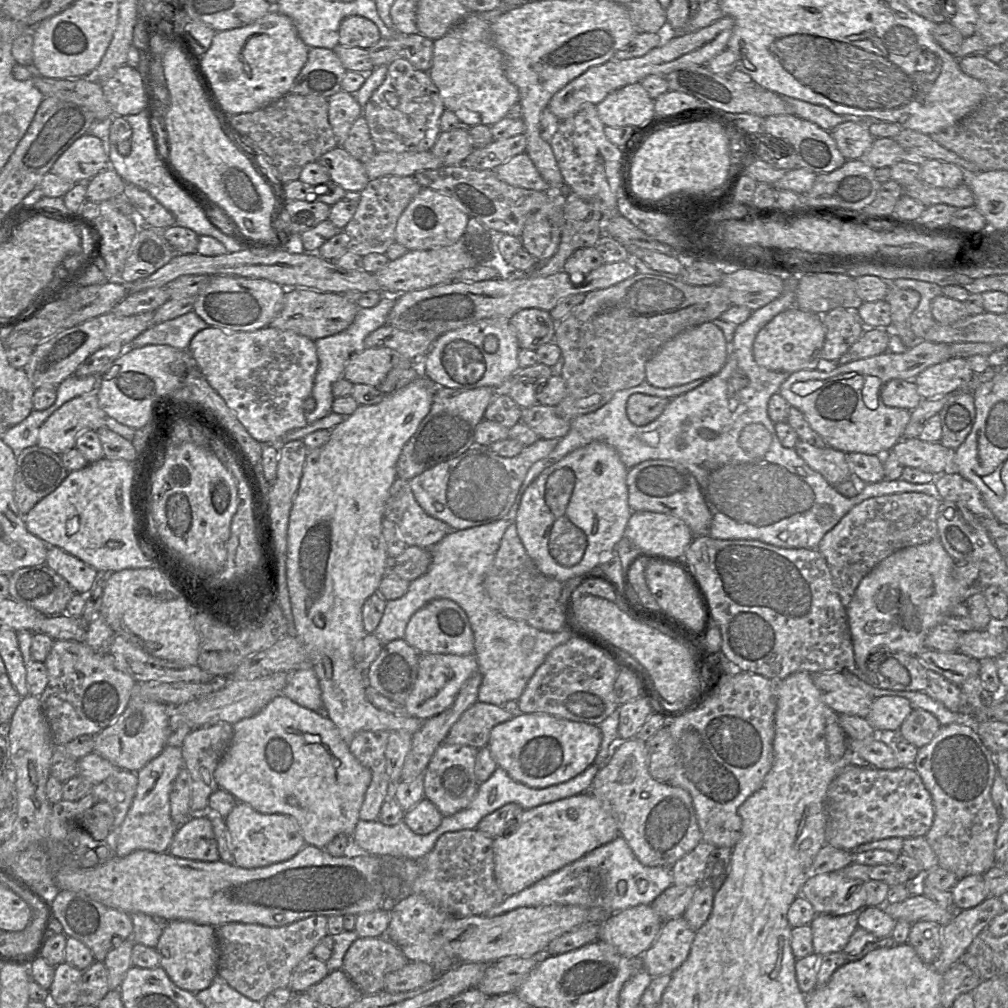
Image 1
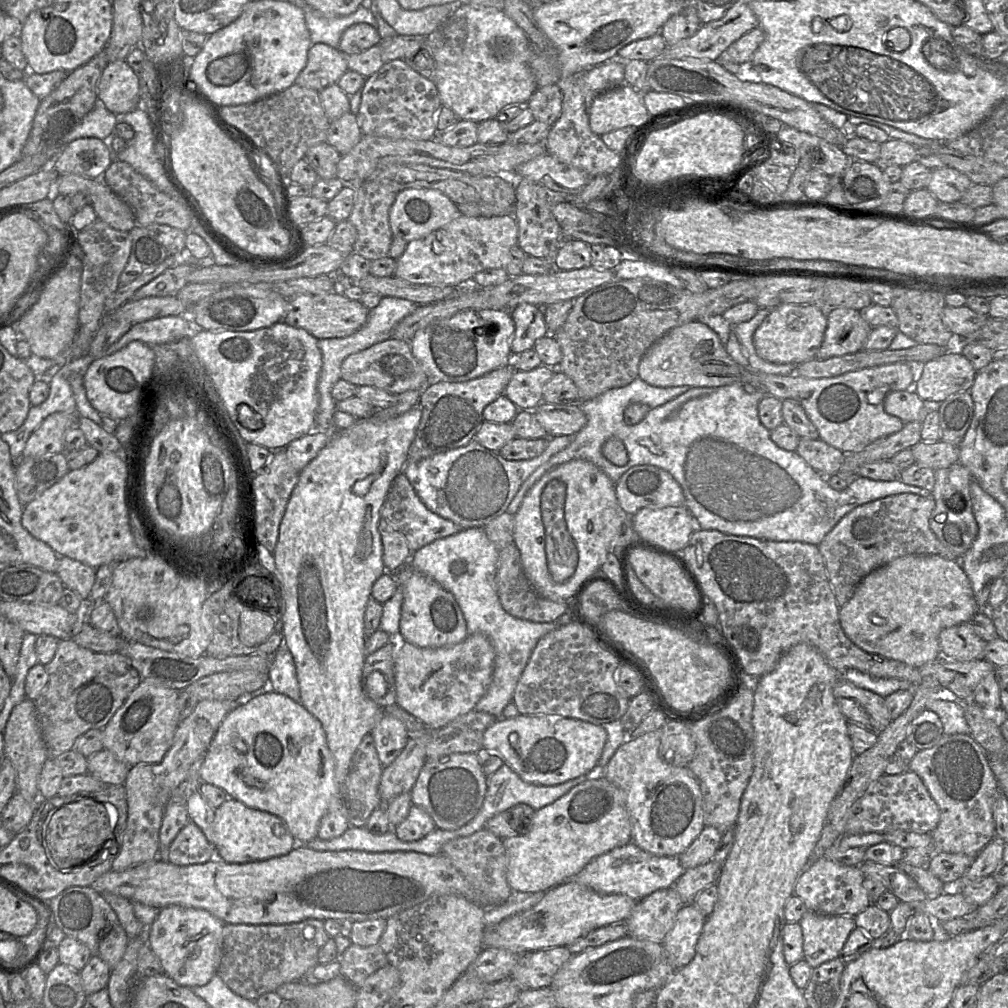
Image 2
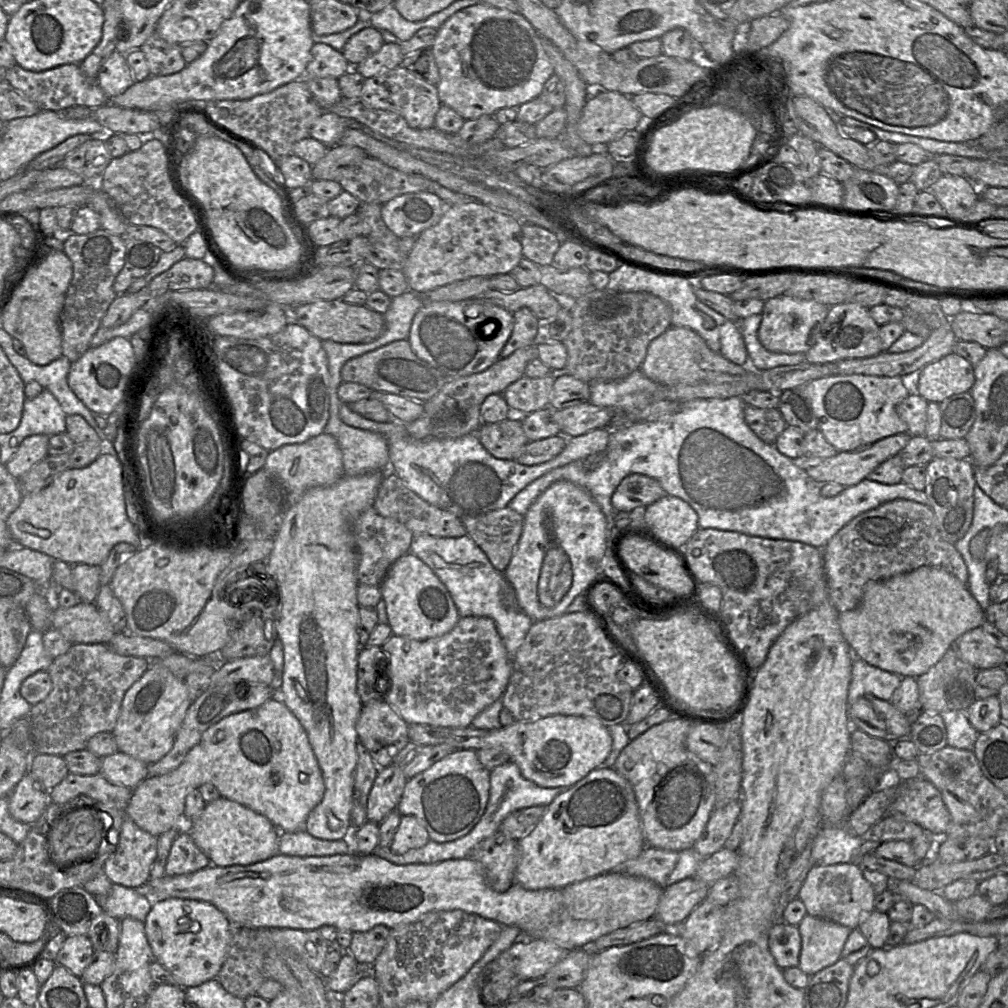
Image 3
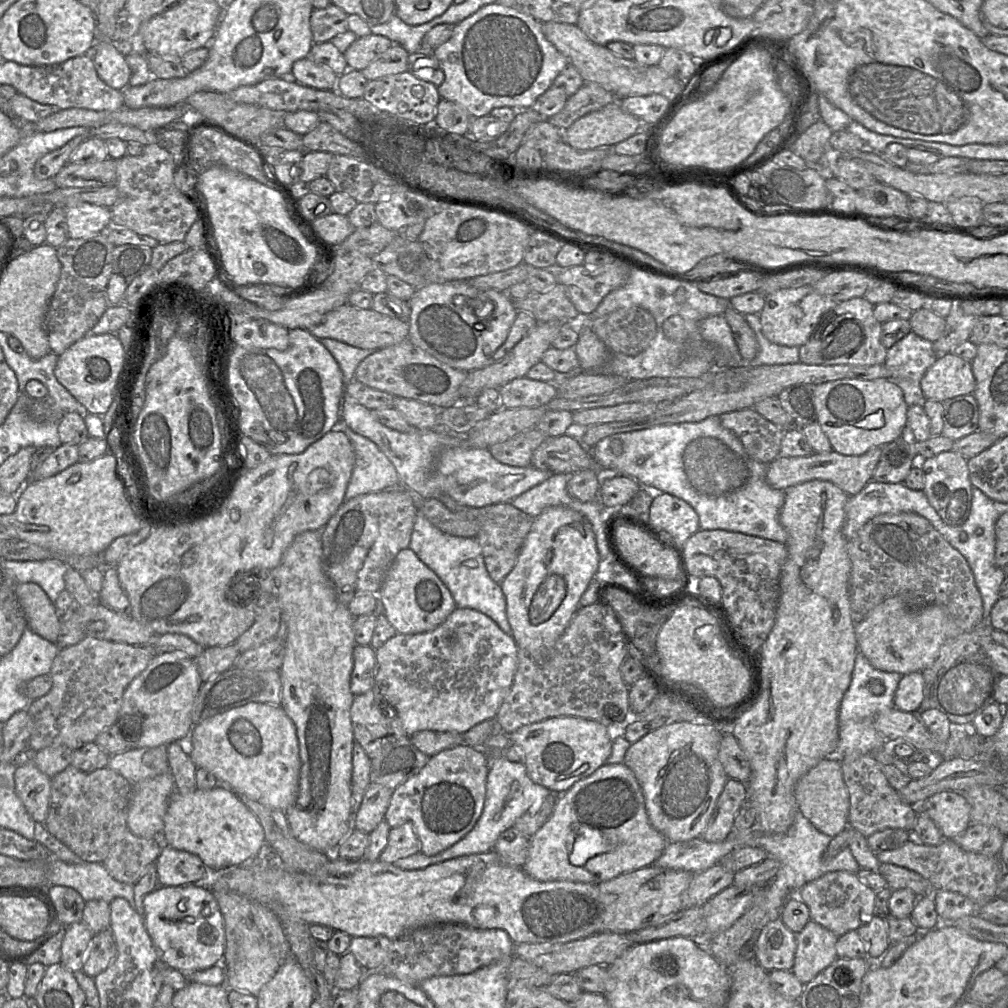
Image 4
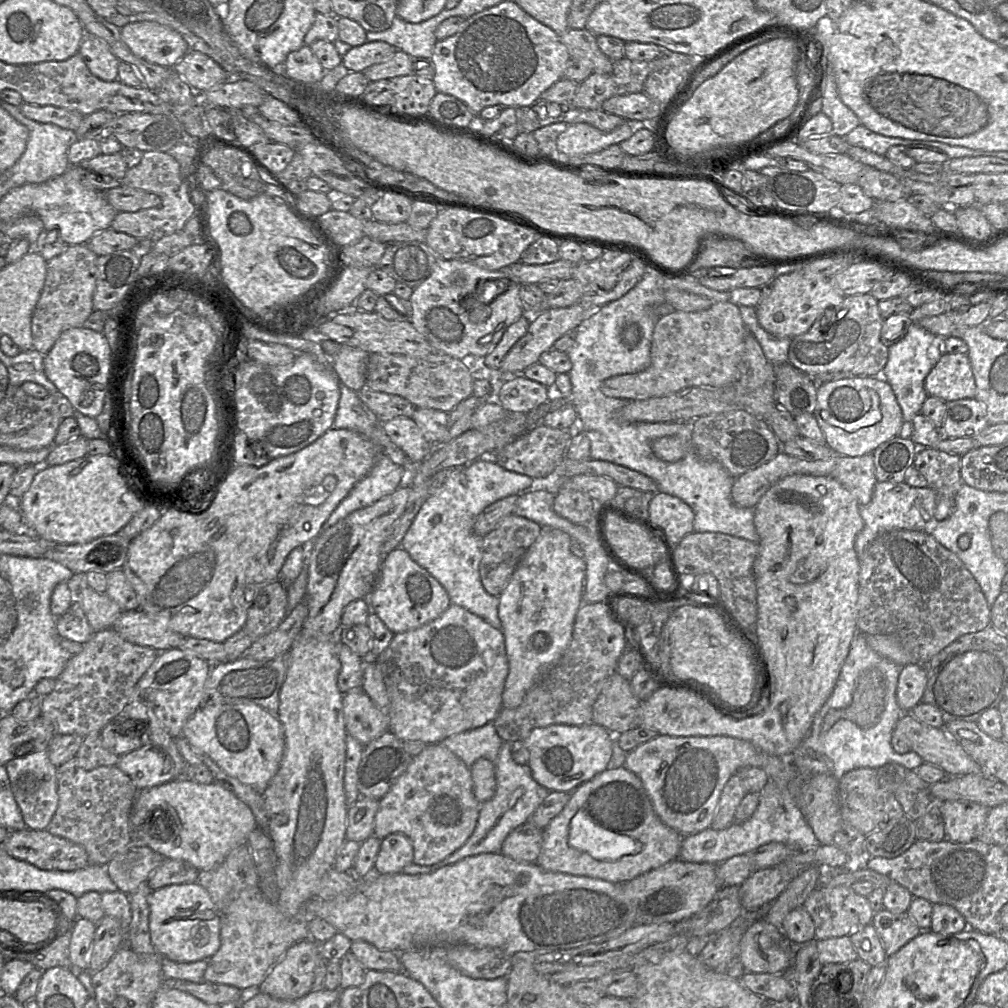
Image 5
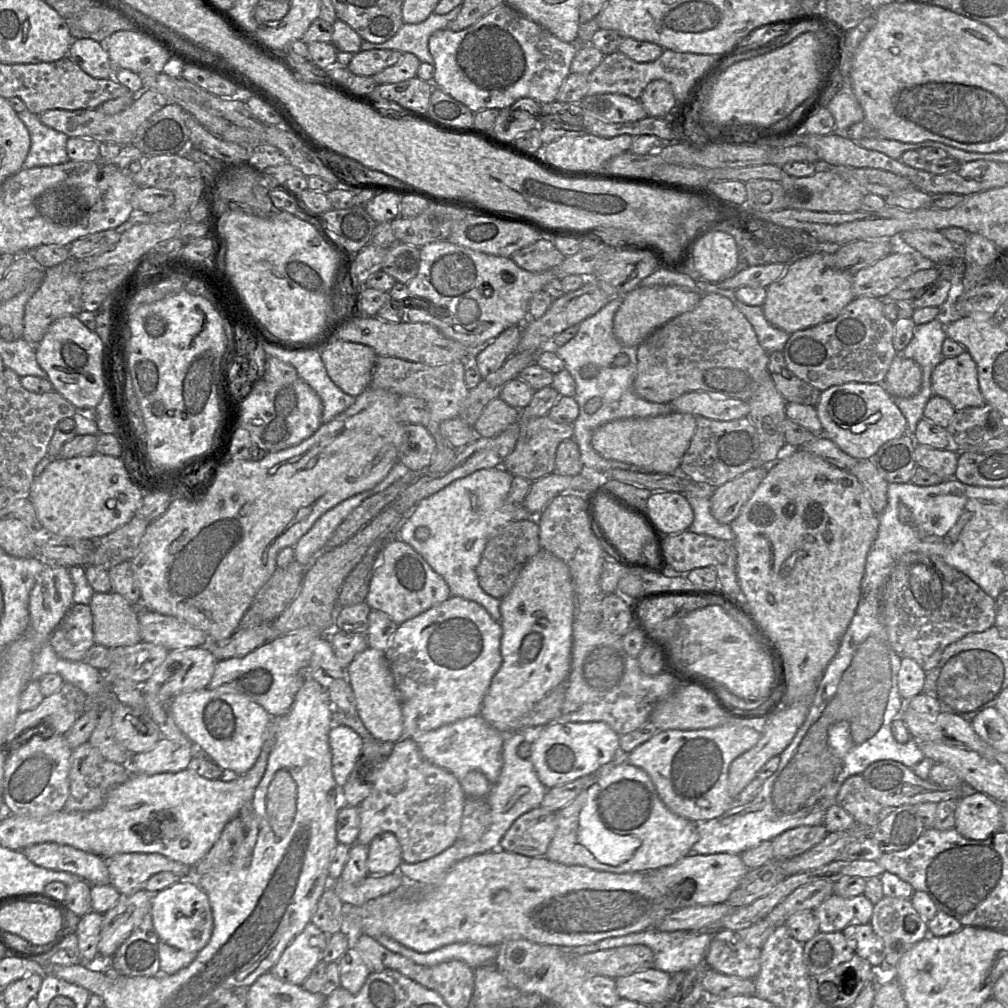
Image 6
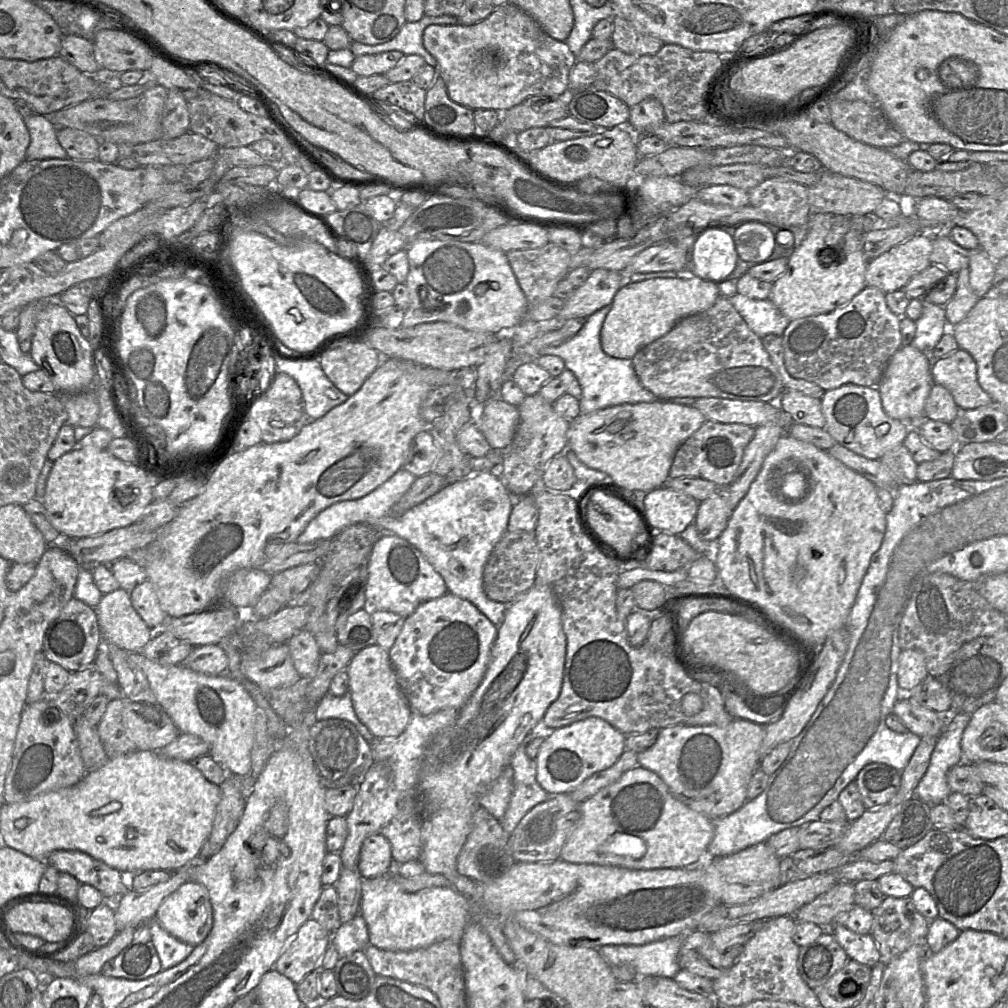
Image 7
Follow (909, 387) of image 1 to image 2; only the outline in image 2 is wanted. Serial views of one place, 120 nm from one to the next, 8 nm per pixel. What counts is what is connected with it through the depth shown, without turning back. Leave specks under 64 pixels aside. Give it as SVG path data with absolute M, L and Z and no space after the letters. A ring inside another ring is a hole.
M892 391L884 398L884 409L889 415L898 417L904 423L922 421L928 405L914 391Z

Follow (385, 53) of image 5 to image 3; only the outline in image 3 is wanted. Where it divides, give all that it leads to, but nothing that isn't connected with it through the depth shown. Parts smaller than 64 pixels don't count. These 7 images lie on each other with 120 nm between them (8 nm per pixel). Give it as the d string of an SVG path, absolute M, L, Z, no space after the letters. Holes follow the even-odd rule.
M367 27L351 36L341 52L352 68L377 53L384 43L378 29Z

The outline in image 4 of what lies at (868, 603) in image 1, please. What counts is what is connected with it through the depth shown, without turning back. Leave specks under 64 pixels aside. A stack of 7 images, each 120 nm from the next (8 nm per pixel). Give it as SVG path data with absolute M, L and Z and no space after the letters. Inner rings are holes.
M891 597L877 605L866 618L855 624L857 649L876 669L902 676L921 672L936 659L941 646L964 633L938 605L910 608L901 597Z

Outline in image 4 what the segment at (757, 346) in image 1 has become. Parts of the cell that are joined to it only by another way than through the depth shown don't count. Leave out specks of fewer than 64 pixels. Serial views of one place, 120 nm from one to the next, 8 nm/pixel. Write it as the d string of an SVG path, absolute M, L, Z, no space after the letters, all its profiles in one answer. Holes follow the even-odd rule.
M813 286L780 289L764 295L764 307L759 313L763 335L772 343L800 347L815 332L824 314L839 303L817 293Z

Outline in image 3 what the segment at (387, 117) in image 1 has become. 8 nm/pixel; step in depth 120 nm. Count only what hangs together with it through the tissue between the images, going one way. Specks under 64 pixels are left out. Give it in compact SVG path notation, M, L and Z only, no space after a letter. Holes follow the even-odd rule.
M398 66L377 76L365 79L360 101L369 108L399 114L412 128L427 129L434 126L435 116L442 105L438 98L436 86L415 76L406 68Z

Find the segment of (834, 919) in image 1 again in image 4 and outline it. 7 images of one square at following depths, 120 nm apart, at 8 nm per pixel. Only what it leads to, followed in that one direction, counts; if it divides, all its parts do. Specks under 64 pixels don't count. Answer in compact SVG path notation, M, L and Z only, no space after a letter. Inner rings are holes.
M810 919L796 934L796 940L797 948L791 972L805 985L838 957L838 936Z

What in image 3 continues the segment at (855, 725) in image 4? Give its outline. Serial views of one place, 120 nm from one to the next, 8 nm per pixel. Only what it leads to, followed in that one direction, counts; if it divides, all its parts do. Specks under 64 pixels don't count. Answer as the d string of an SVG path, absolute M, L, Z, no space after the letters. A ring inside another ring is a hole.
M854 659L847 697L848 712L849 707L864 695L890 701L902 678L904 677L873 667L861 659Z

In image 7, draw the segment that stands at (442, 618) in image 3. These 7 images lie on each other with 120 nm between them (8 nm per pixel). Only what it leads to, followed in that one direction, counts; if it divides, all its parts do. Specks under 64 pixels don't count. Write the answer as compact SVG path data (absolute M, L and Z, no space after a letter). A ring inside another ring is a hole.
M393 533L383 534L373 545L367 570L366 600L371 610L389 611L407 618L423 602L439 598L448 592L444 579L423 554Z

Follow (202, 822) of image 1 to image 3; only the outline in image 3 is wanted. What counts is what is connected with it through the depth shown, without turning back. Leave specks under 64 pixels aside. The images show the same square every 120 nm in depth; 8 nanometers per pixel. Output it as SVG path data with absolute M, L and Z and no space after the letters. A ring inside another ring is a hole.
M185 827L171 846L165 865L165 875L172 877L191 874L210 864L209 858L196 846Z

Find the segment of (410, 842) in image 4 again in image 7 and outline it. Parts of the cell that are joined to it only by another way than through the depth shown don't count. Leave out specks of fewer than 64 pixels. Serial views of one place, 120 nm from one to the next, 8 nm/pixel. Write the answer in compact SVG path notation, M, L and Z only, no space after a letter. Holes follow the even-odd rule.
M373 834L363 841L356 869L364 879L393 871L391 845L383 835Z

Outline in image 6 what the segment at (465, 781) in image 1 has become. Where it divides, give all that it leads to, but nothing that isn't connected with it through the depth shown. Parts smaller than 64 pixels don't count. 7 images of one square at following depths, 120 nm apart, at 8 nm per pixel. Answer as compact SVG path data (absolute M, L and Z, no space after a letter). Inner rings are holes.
M402 738L394 744L391 754L378 771L370 794L358 806L360 831L357 843L369 846L377 835L390 832L400 844L403 862L425 861L457 842L466 799L460 782L450 772L424 758L413 739Z

